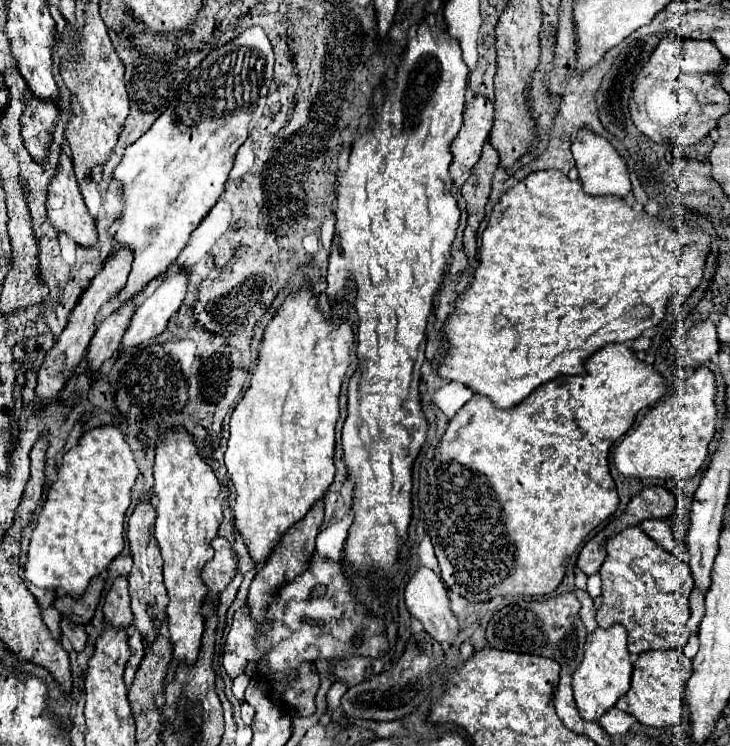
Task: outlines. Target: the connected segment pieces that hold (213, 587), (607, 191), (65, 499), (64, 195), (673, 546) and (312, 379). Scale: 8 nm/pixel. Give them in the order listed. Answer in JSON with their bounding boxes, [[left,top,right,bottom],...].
[[201,537,237,611],[571,127,631,197],[25,427,137,595],[47,153,99,247],[641,519,681,555],[225,287,355,567]]

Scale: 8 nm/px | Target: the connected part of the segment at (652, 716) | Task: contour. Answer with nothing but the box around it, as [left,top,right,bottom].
[617,649,691,727]

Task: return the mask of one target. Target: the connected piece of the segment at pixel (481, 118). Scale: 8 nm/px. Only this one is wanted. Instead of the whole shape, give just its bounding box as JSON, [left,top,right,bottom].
[451,95,495,169]

